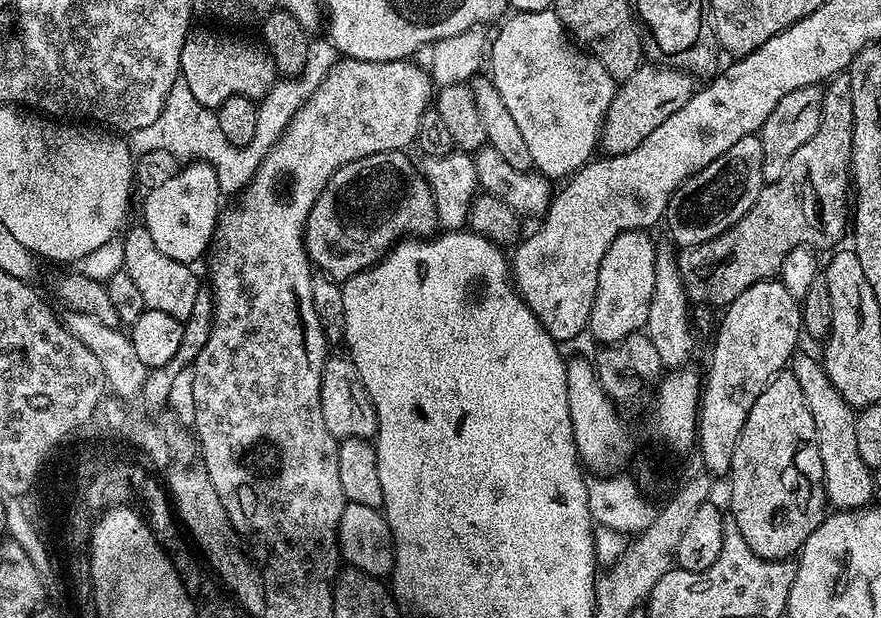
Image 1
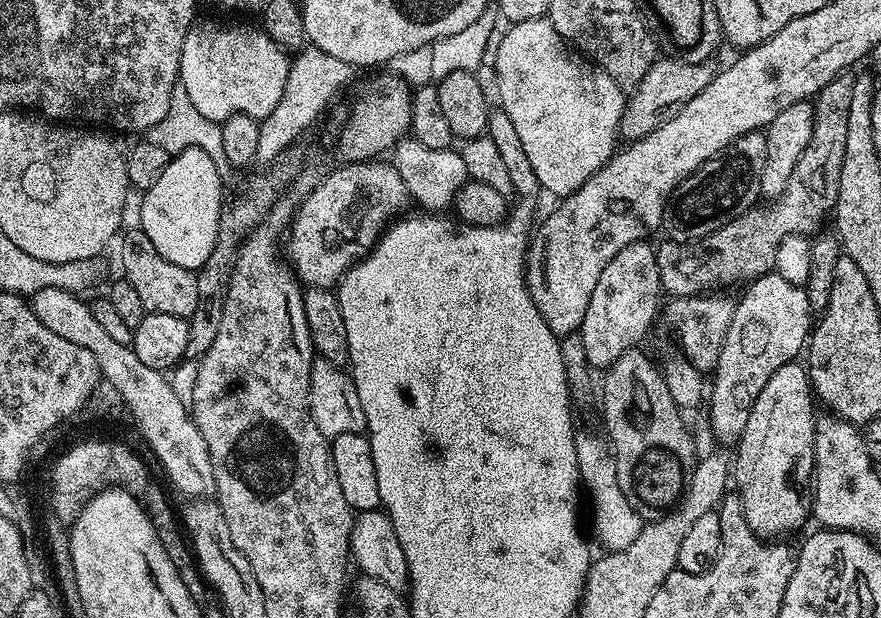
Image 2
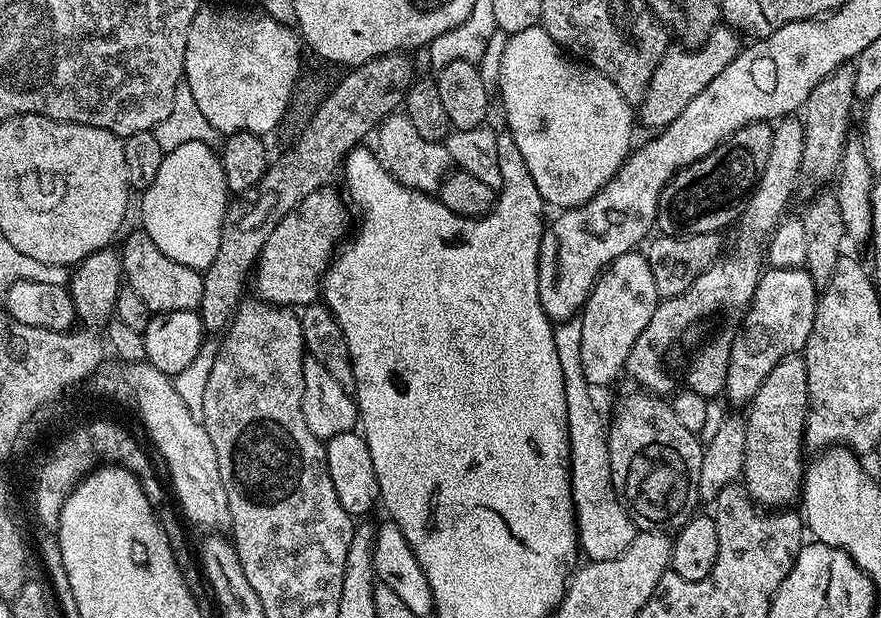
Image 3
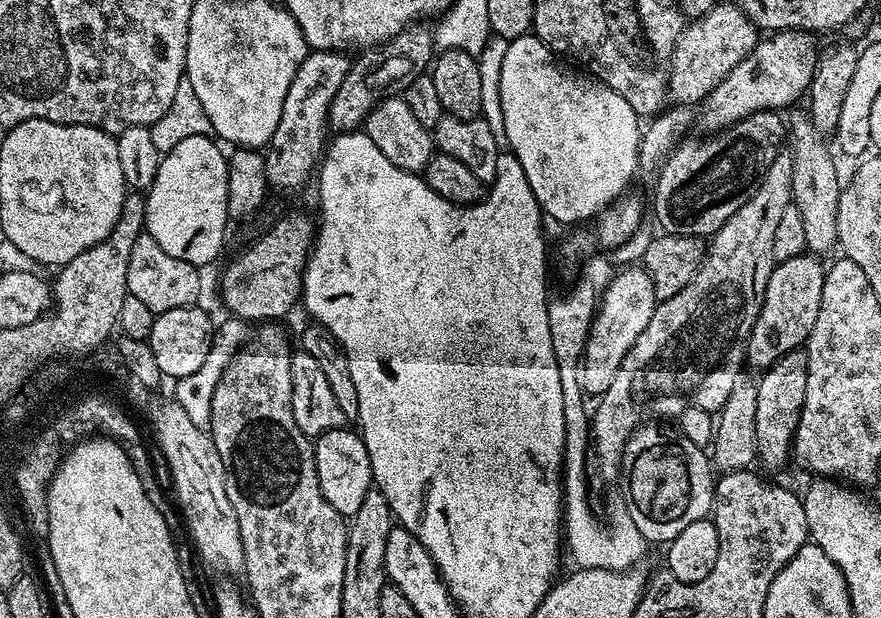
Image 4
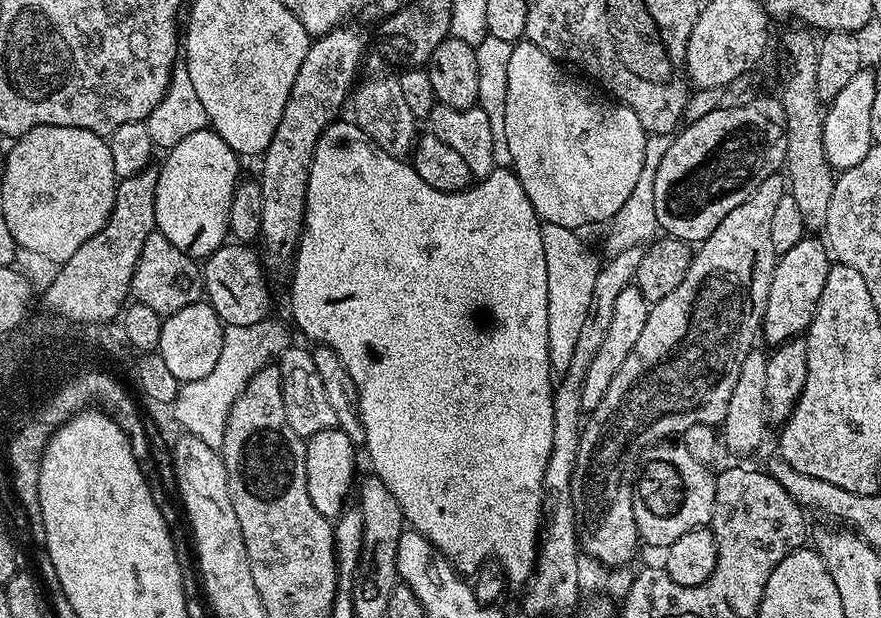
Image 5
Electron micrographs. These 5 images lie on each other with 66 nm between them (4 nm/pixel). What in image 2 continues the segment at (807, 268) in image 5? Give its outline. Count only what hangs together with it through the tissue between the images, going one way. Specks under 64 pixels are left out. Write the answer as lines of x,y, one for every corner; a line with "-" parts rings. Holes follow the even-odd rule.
774,270
751,281
741,292
744,293
741,294
740,300
738,296
735,301
736,309
730,318
730,326
726,330
726,342
722,342
722,354
718,354
718,362
710,376
712,401
709,399
706,404
713,434
729,446
735,445
740,439
742,430
746,430
750,410
754,410
754,398
762,394
762,386
770,382
770,374
774,374
778,366
793,363
799,357
796,355
799,352
801,355
805,351
814,327
814,313
803,287
794,282
786,282
786,278
782,278

